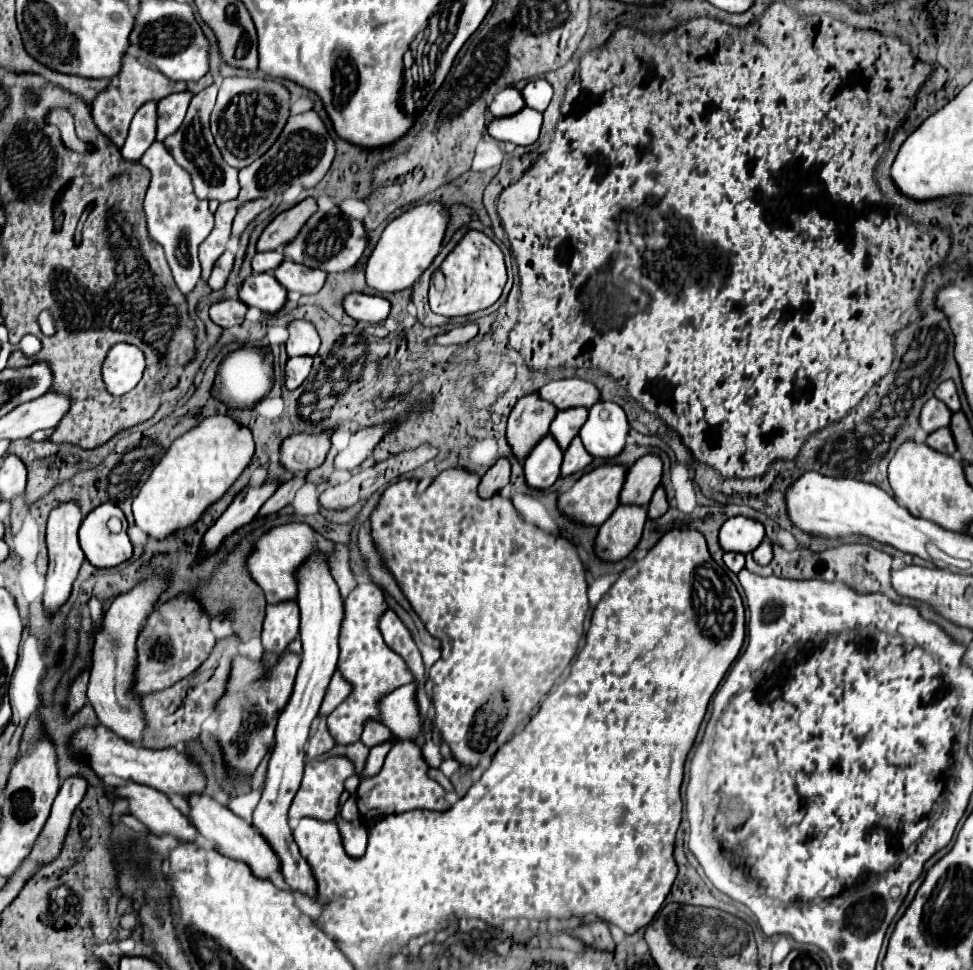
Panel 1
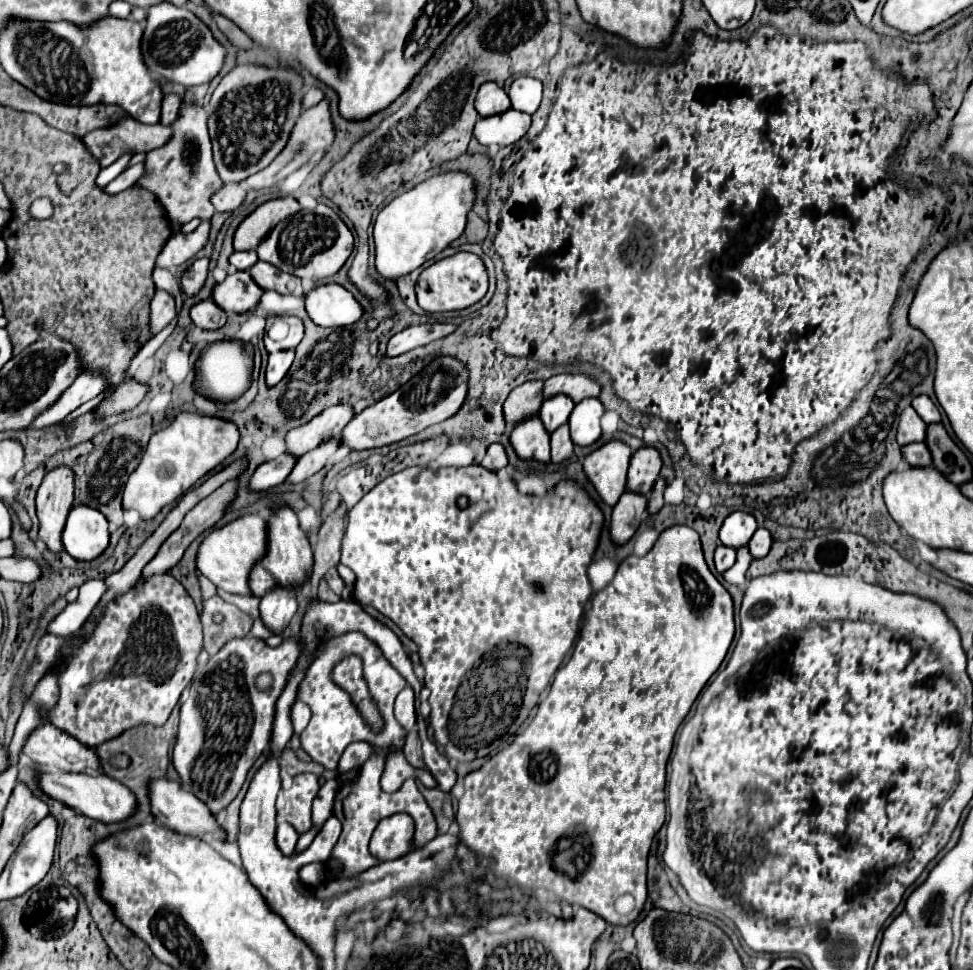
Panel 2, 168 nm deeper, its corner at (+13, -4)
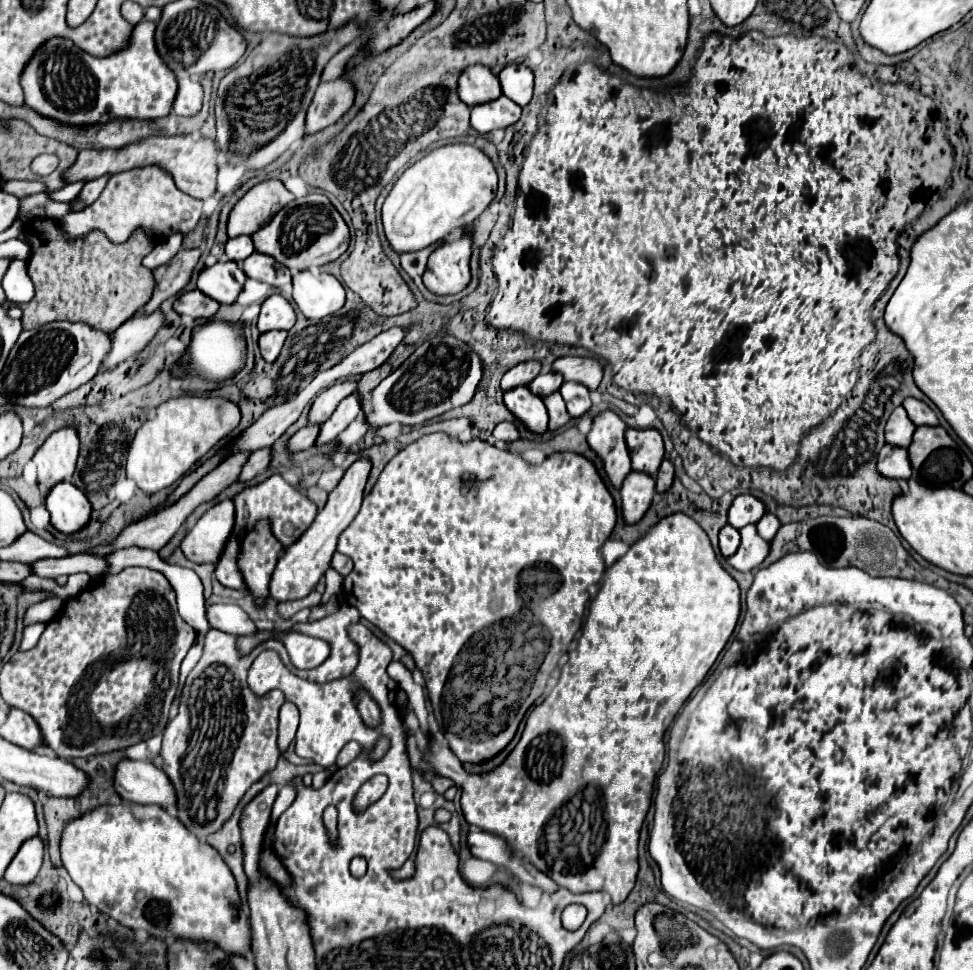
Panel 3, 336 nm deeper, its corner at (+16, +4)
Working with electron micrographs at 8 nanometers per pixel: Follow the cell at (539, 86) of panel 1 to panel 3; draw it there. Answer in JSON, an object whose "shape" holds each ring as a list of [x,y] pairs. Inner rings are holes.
{"shape":[[[508,64],[500,72],[500,84],[504,96],[514,100],[520,106],[526,106],[532,100],[534,92],[534,74],[524,64]]]}

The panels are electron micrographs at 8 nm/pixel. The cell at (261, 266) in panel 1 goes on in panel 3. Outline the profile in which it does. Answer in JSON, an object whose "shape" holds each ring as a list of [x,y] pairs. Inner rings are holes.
{"shape":[[[238,236],[226,242],[226,258],[232,262],[242,262],[252,252],[254,252],[254,246],[252,246],[250,236]]]}

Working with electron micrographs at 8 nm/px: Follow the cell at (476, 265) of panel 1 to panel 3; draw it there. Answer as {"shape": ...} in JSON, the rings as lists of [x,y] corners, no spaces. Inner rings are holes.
{"shape":[[[450,238],[428,258],[424,286],[436,296],[458,294],[470,284],[470,238]]]}

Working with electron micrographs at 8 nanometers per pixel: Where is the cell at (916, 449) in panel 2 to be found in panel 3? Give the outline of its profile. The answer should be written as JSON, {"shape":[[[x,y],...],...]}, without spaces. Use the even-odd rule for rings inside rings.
{"shape":[[[886,444],[878,454],[878,470],[888,478],[908,480],[912,474],[912,464],[908,464],[908,448],[892,448],[892,444]]]}

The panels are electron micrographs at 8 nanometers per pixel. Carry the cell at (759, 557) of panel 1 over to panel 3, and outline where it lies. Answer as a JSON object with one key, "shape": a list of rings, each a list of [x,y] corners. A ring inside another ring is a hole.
{"shape":[[[764,514],[760,518],[760,522],[756,524],[758,536],[764,536],[764,540],[768,540],[768,542],[774,538],[774,534],[776,534],[778,528],[780,528],[780,522],[778,522],[778,518],[774,514]]]}

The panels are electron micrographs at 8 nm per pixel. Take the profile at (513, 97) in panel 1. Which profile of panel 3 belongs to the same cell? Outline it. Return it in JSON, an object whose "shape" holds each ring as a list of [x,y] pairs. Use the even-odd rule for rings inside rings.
{"shape":[[[482,64],[464,70],[464,74],[458,80],[458,90],[460,90],[460,100],[464,100],[468,106],[492,102],[502,94],[498,78],[494,78],[490,68]]]}

